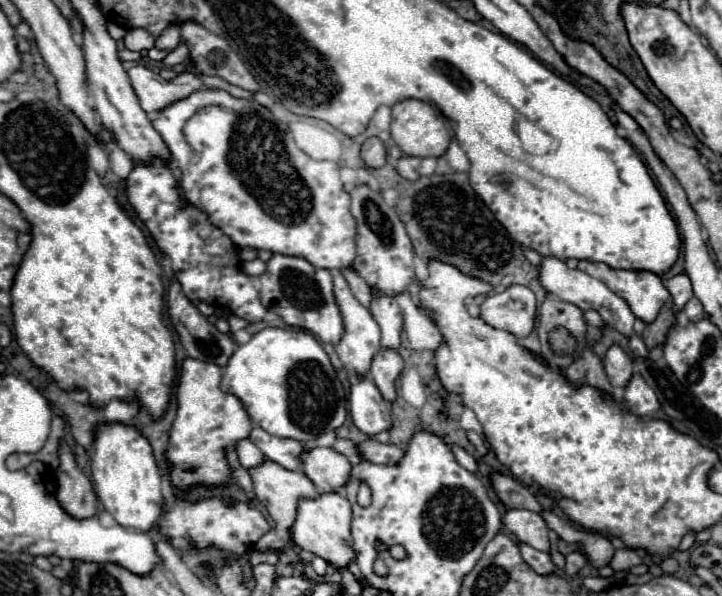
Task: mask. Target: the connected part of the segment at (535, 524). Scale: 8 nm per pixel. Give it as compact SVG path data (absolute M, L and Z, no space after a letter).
M507 510L507 514L503 516L503 526L513 536L517 536L519 542L533 546L535 550L549 550L549 530L539 514L531 510Z

